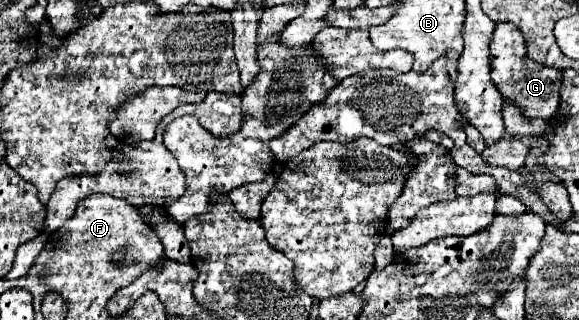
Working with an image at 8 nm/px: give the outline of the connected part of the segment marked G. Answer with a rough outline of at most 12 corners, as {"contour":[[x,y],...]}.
{"contour":[[496,24],[492,82],[528,118],[552,118],[560,70],[526,56],[522,32]]}

